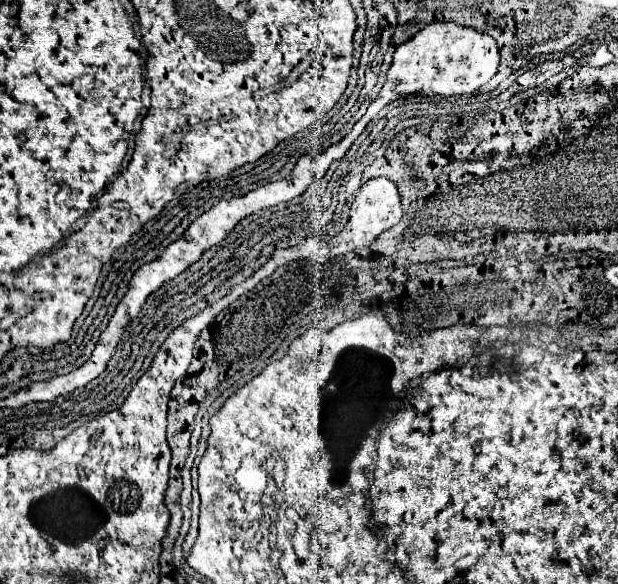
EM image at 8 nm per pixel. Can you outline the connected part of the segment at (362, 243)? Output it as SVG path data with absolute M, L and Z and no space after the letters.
M377 177L377 179L369 179L357 193L353 205L351 205L351 217L349 217L349 223L345 225L345 229L333 237L329 241L329 257L335 259L335 257L341 257L341 255L347 255L351 253L353 249L359 249L359 247L369 247L377 241L377 237L395 227L401 217L405 215L403 207L401 207L401 195L397 191L397 185L387 179L387 177Z

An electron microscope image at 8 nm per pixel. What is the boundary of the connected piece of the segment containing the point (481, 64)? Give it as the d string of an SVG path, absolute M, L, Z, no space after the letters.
M431 23L425 25L417 35L399 45L393 53L393 63L387 71L385 85L381 87L377 99L369 105L365 117L359 125L369 125L369 121L389 103L395 100L395 95L461 95L471 93L485 85L499 67L499 49L491 35L479 33L473 27L465 27L459 23Z

